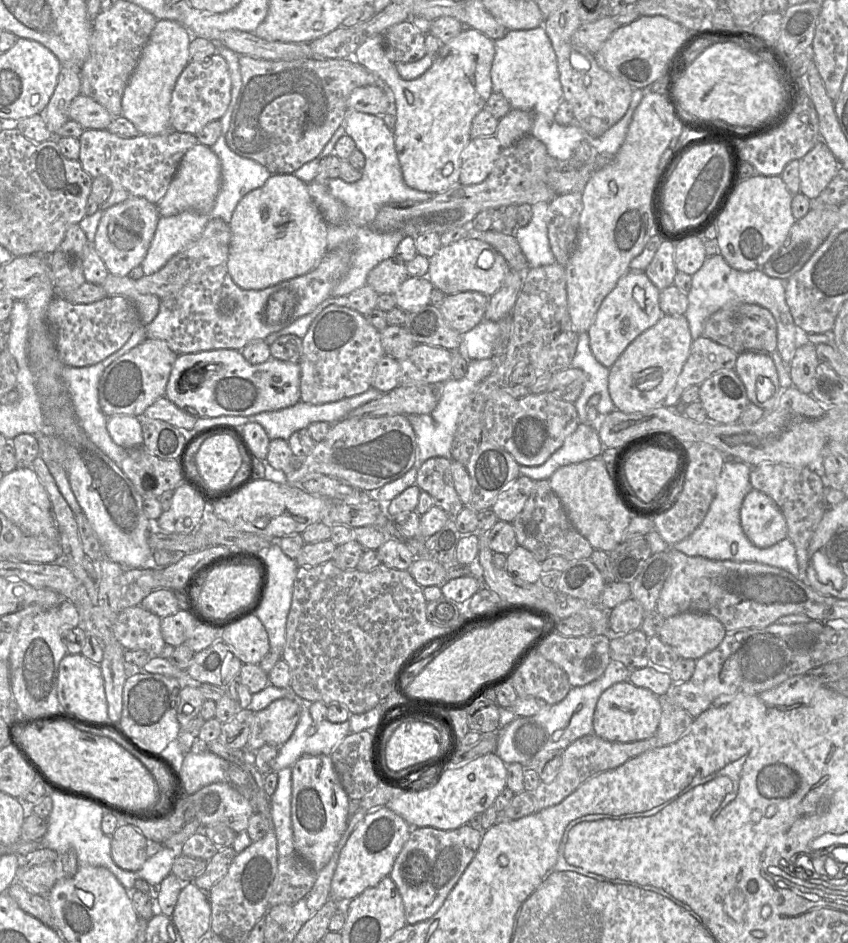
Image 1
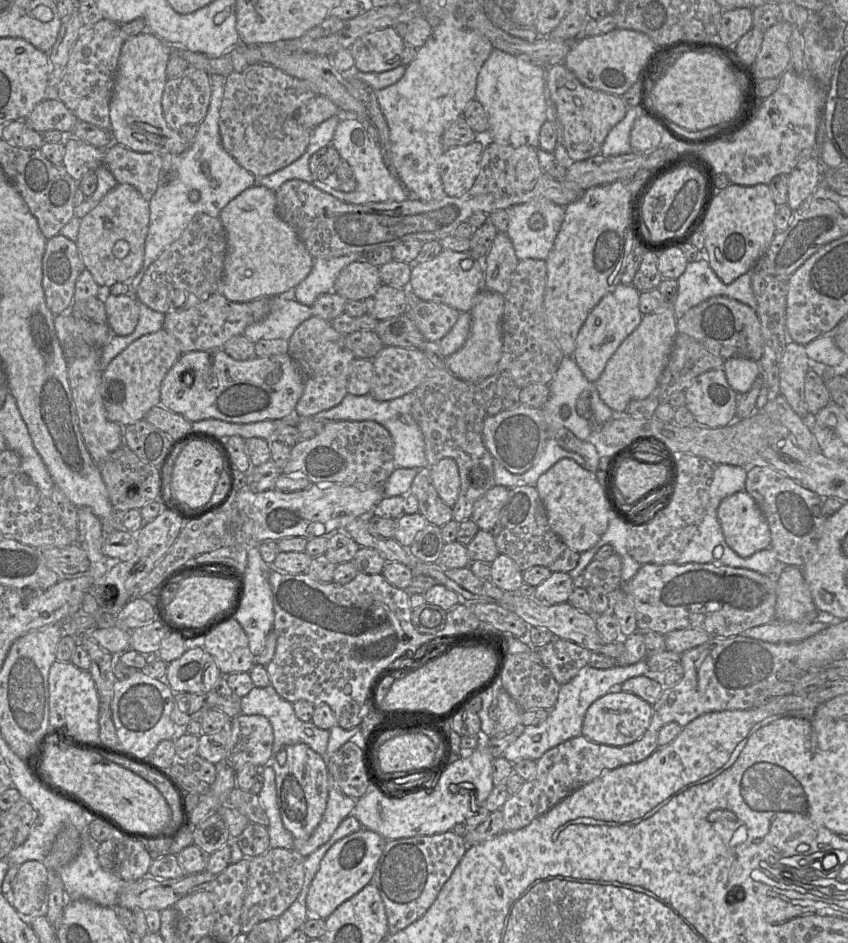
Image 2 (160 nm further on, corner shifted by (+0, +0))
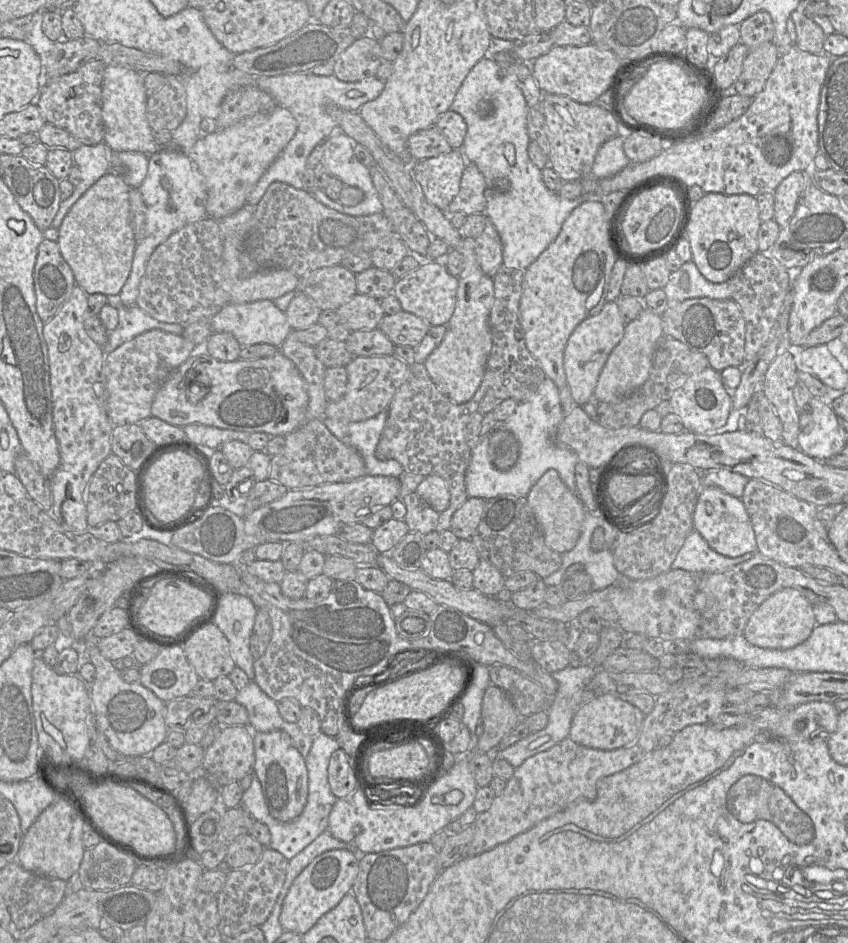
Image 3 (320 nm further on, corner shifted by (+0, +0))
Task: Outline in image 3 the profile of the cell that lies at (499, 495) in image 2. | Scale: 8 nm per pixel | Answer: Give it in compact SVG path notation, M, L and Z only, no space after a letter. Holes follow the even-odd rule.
M468 498L455 511L451 518L450 530L458 539L470 539L475 533L482 517L486 500L483 498Z

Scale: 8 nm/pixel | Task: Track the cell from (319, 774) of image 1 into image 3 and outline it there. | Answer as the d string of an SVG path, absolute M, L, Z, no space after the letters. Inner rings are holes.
M284 731L253 732L255 763L253 773L259 779L270 814L281 822L296 819L304 810L308 798L308 771L305 757Z

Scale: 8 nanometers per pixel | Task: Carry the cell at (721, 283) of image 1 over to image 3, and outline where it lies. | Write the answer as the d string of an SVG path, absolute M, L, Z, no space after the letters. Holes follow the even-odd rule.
M692 260L671 272L662 289L668 306L691 298L731 299L729 281L714 283L707 280Z

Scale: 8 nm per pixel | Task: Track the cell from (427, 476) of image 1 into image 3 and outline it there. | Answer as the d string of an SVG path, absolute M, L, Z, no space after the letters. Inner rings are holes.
M414 491L401 497L406 506L406 516L403 519L410 532L426 534L435 530L439 512L435 511L427 502Z

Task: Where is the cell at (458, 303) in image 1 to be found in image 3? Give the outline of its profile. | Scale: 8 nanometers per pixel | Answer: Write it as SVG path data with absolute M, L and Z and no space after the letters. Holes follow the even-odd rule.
M400 311L385 315L378 327L394 345L416 347L425 337L431 325L412 313Z

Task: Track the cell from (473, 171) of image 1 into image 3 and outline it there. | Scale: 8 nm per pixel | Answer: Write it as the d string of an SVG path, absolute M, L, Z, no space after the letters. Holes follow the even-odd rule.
M451 149L436 157L414 161L409 172L426 200L440 210L447 211L459 192L466 161L460 149Z

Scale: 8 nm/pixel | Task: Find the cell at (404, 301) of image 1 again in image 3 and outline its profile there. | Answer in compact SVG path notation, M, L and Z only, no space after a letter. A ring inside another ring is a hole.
M356 294L335 311L350 331L375 329L385 316L379 300L363 294Z

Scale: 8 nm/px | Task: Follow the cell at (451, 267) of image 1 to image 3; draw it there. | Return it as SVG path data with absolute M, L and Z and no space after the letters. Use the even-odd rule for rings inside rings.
M435 260L425 261L400 279L392 294L399 300L402 310L425 319L431 326L447 324L456 305L458 278Z

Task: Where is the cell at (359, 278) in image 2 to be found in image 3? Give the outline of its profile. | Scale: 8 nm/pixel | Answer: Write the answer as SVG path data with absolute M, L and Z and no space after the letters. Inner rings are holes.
M340 264L325 267L300 276L296 291L309 296L322 312L336 310L357 294L356 276Z

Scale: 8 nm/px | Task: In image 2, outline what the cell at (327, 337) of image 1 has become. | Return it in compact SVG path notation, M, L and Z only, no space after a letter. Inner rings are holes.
M312 316L304 321L288 340L288 355L299 365L304 375L304 390L297 402L294 417L309 418L321 411L337 406L348 394L347 383L351 362L355 359L353 353L346 347L345 335L337 332L330 321Z

